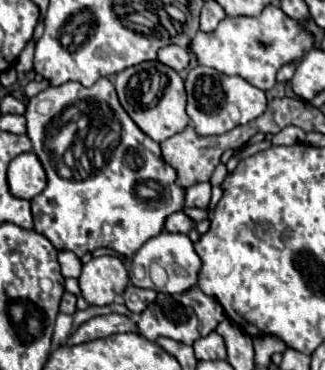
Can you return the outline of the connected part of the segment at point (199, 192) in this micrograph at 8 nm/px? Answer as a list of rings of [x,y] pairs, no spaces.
[[[196,183],[184,191],[186,207],[208,207],[210,201],[210,183]]]

